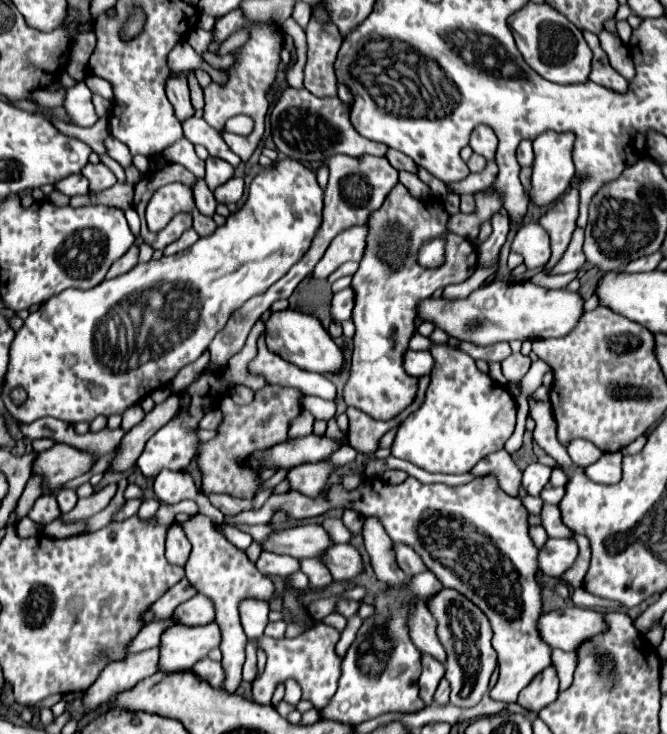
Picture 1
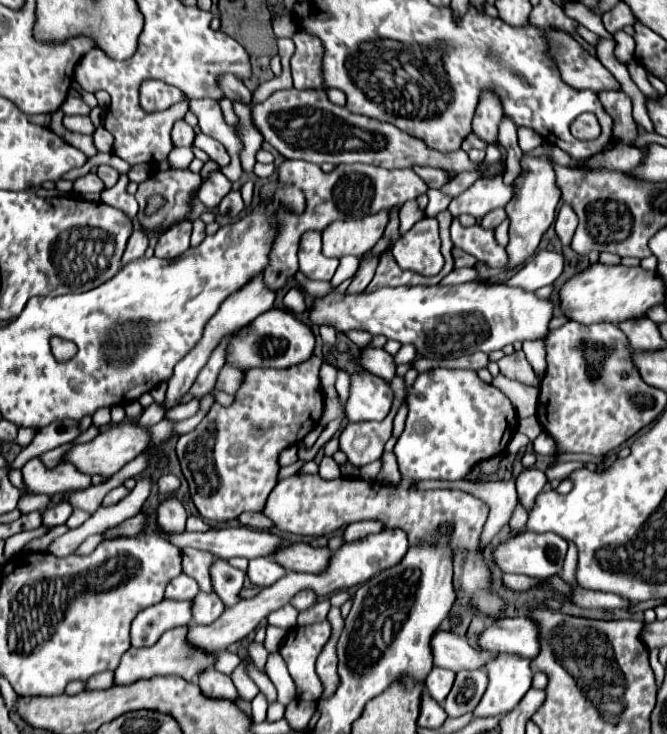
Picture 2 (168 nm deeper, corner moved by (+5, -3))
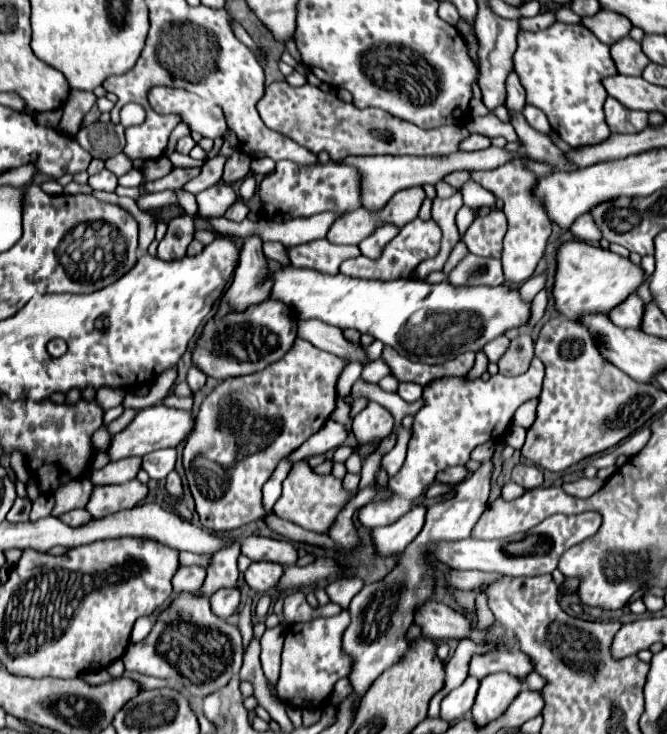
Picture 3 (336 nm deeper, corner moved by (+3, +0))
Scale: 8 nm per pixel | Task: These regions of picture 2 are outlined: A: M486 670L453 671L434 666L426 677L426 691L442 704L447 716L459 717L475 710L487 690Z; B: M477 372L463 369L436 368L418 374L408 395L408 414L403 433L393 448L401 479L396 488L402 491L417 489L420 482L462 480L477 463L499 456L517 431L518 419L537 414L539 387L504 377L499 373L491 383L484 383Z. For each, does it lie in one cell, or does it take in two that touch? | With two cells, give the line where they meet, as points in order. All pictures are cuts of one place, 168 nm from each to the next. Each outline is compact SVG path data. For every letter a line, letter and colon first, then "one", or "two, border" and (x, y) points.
A: two, border (456, 672), (451, 688), (442, 704)
B: two, border (490, 384), (498, 388), (508, 399), (518, 418)

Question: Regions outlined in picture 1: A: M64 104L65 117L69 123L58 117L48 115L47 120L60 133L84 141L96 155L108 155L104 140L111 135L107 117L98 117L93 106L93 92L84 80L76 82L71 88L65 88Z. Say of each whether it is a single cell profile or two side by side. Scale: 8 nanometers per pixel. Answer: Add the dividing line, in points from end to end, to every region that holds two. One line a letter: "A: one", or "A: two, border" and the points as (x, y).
A: two, border (99, 119), (89, 126), (69, 123)

